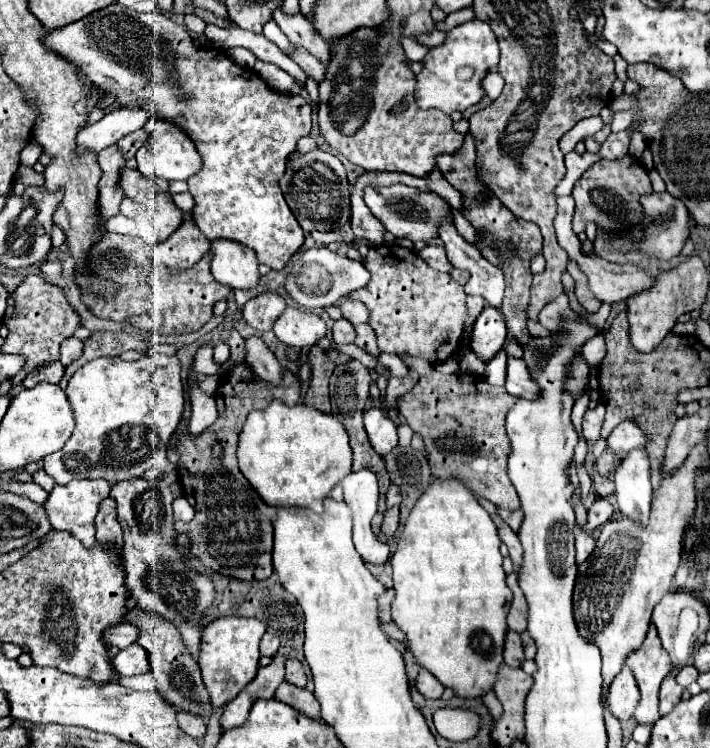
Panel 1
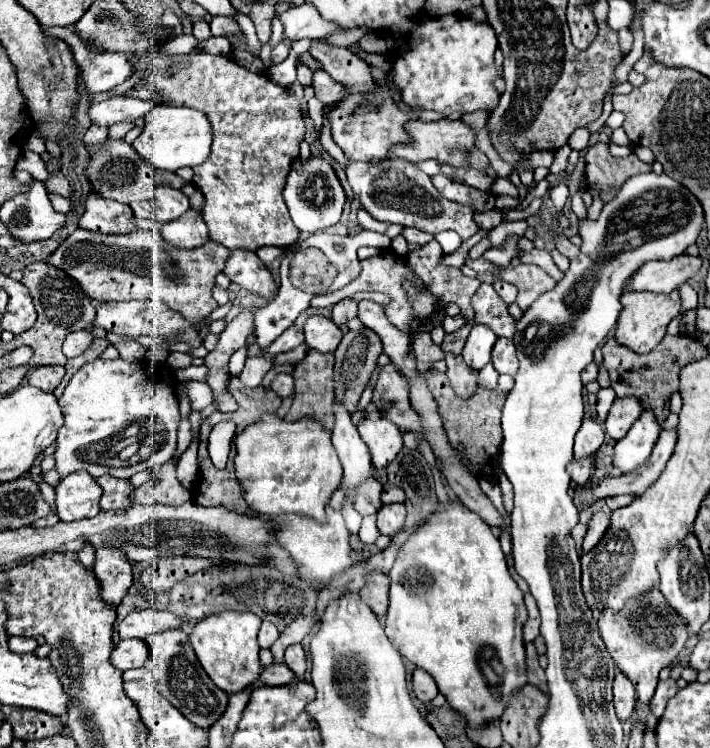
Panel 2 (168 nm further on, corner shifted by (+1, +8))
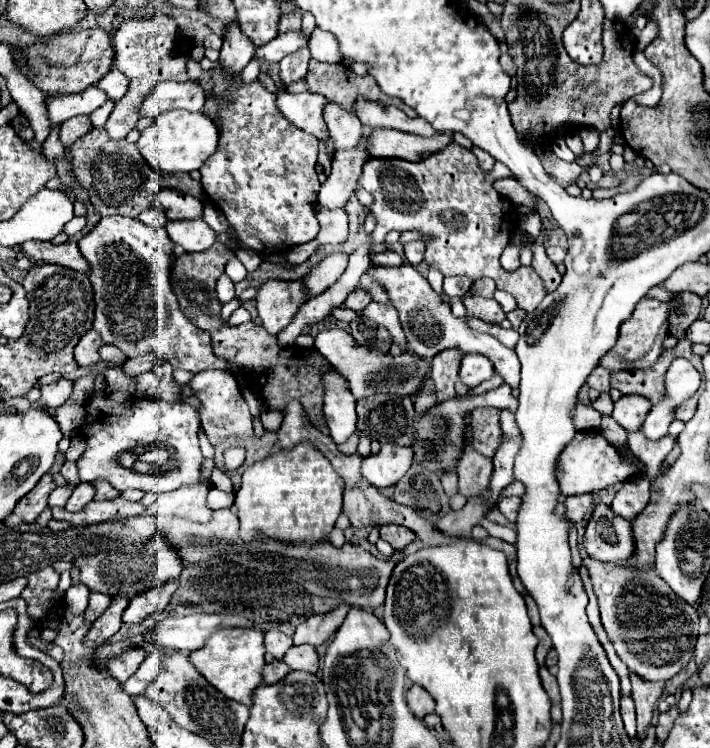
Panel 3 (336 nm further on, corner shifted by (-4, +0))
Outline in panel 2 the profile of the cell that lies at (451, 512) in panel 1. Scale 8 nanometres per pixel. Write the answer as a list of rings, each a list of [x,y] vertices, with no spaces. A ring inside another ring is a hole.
[[[459,500],[451,504],[439,502],[435,514],[415,534],[419,540],[413,542],[413,536],[409,536],[389,572],[391,588],[385,634],[405,660],[435,678],[439,692],[465,718],[469,728],[483,728],[487,722],[501,718],[513,694],[529,684],[523,640],[523,624],[527,622],[523,592],[511,578],[499,540],[491,534],[491,528]],[[483,666],[501,670],[497,672],[499,684],[495,688],[489,686]]]

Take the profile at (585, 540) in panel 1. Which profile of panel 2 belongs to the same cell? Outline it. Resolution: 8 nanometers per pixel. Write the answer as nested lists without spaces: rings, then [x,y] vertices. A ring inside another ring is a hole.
[[[595,512],[593,514],[593,518],[587,524],[587,534],[585,534],[585,540],[583,540],[583,550],[585,552],[591,550],[591,548],[595,548],[599,544],[599,540],[607,532],[609,524],[611,524],[609,522],[609,514],[605,514],[605,512]]]

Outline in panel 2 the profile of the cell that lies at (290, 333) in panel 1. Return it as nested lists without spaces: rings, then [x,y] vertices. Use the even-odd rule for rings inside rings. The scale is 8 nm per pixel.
[[[317,314],[305,322],[305,342],[309,344],[309,348],[317,352],[323,352],[323,354],[335,352],[341,338],[343,338],[343,332],[339,326],[333,324],[331,318]]]

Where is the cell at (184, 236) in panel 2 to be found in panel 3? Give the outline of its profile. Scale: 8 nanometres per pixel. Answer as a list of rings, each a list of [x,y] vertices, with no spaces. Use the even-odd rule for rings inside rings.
[[[180,220],[166,224],[168,236],[174,244],[180,244],[186,252],[208,250],[216,242],[216,232],[202,220]]]

